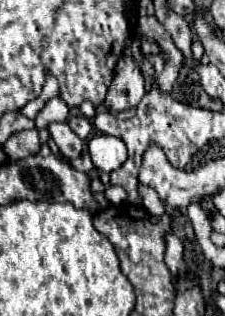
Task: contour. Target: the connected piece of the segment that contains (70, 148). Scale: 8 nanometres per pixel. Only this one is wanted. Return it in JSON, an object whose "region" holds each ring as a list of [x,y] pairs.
{"region":[[[49,123],[47,125],[49,135],[55,139],[59,151],[67,157],[67,159],[75,159],[81,155],[83,151],[83,141],[71,131],[71,127],[67,123]]]}

